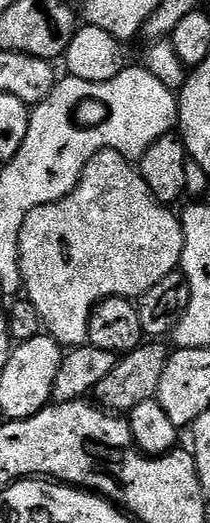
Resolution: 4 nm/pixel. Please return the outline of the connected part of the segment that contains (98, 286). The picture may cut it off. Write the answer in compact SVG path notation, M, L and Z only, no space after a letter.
M100 150L86 164L78 184L65 198L34 208L22 224L20 267L27 301L38 308L44 330L61 347L83 346L88 340L92 309L107 298L139 300L158 280L177 273L184 230L180 219L150 192L139 169L117 150Z

